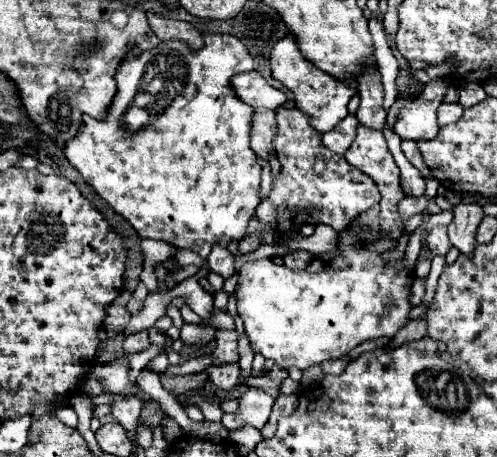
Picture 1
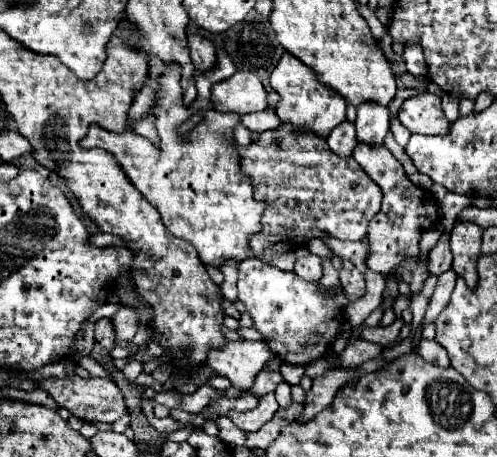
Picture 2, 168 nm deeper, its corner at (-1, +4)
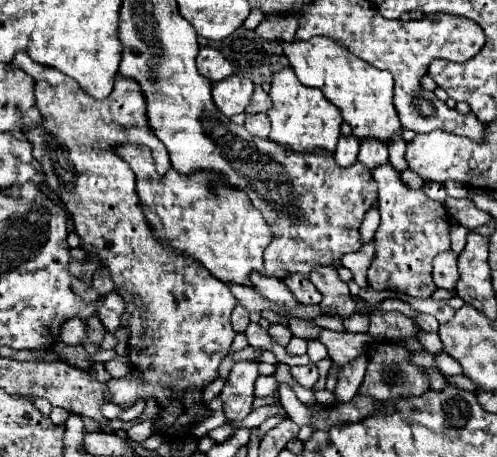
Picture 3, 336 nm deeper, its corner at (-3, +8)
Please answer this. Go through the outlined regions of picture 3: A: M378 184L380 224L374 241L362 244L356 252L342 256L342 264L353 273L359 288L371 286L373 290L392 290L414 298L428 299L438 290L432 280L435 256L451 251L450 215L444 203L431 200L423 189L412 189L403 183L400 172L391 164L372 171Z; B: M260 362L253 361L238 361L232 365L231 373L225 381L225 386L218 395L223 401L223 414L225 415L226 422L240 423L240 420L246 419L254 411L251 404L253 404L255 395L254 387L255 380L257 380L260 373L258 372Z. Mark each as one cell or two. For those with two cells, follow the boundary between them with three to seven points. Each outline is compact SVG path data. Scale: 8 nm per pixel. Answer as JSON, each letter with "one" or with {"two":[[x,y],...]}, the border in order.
{"A":{"two":[[374,241],[375,253],[367,271],[368,284]]},"B":"one"}

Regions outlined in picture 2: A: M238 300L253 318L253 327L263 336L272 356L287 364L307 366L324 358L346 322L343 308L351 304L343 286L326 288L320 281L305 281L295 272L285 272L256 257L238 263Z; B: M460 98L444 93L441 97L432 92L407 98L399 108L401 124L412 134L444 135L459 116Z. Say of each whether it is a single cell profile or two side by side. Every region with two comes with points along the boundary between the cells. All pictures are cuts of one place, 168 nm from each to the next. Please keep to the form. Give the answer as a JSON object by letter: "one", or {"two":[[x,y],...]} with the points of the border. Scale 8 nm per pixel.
{"A":"one","B":{"two":[[440,97],[442,111],[452,122]]}}

